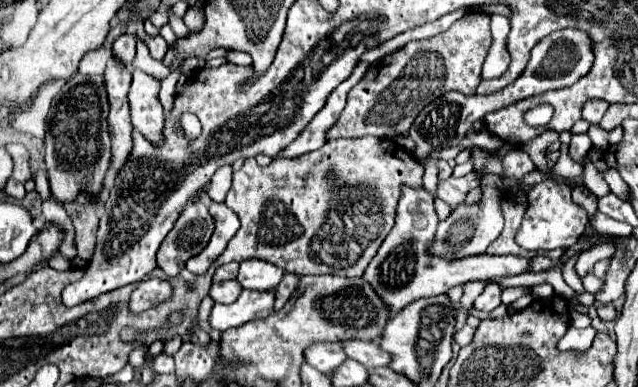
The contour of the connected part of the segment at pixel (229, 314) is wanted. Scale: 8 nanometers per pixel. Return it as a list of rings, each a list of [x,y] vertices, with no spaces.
[[[241,291],[239,299],[229,305],[215,303],[209,315],[209,325],[217,331],[227,331],[231,327],[245,325],[247,321],[267,317],[273,311],[275,293],[273,291]]]

